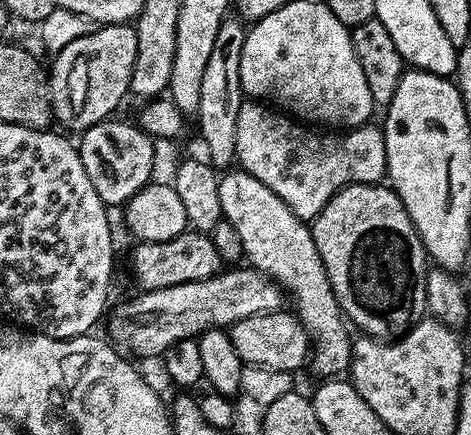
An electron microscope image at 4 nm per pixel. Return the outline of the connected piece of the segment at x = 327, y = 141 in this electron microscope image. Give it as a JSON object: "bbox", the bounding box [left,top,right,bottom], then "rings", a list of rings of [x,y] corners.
{"bbox":[236,98,386,222],"rings":[[[248,98],[238,110],[236,159],[243,171],[270,186],[299,220],[311,222],[326,202],[348,184],[374,184],[385,179],[386,142],[383,131],[372,127],[323,136],[323,131],[313,130],[267,103]]]}

